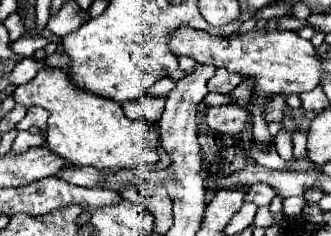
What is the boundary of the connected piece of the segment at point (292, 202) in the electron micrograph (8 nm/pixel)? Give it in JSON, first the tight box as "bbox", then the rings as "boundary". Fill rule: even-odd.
{"bbox":[284,196,306,218],"boundary":[[[290,196],[284,200],[284,212],[294,218],[294,214],[302,214],[302,208],[306,206],[306,200],[303,196]]]}

